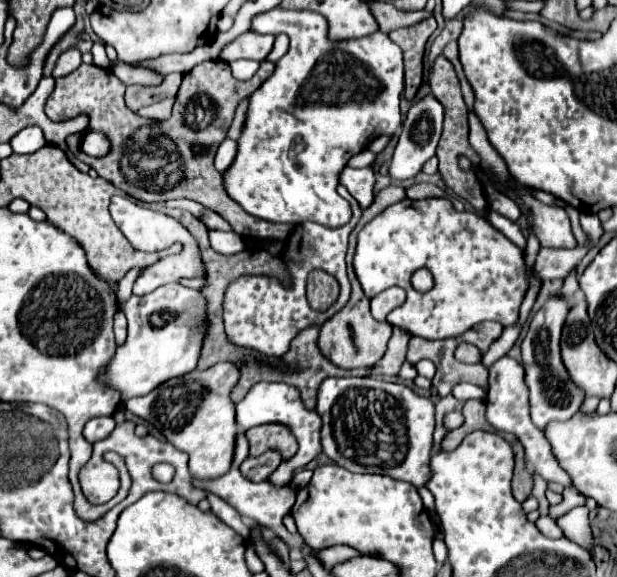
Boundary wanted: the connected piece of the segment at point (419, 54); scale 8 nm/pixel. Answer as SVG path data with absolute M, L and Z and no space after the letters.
M429 17L413 27L397 29L389 37L401 47L405 61L405 97L413 99L423 79L423 51L429 35L435 31L435 19Z

